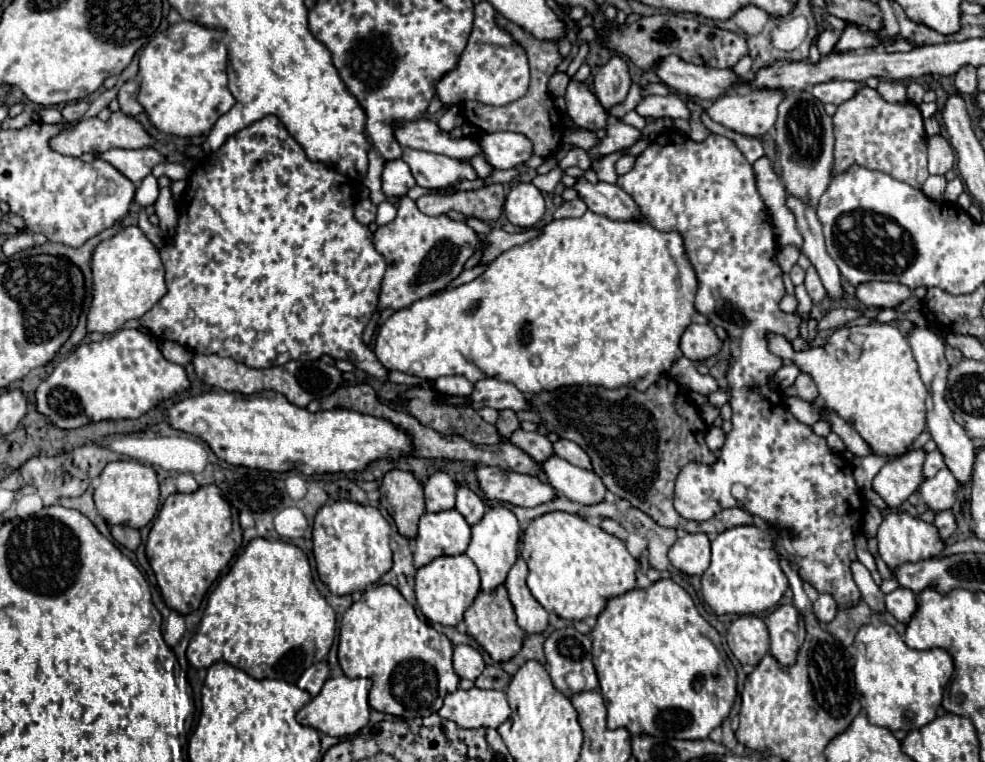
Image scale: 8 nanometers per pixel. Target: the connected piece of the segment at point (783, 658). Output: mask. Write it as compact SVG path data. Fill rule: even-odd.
M791 604L777 606L767 618L771 638L771 654L783 666L791 666L797 660L797 652L805 640L805 622L799 610Z

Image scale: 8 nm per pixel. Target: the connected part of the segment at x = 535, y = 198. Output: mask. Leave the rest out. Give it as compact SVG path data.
M517 182L511 186L503 208L511 224L521 228L531 228L545 214L545 200L533 184Z

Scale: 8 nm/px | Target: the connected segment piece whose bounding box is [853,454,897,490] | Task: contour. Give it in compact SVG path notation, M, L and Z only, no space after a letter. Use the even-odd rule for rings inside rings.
M871 454L860 458L861 464L854 466L853 476L856 480L858 487L861 490L869 490L872 488L872 480L876 474L881 470L881 466L889 460L893 460L897 456L877 456L877 454Z

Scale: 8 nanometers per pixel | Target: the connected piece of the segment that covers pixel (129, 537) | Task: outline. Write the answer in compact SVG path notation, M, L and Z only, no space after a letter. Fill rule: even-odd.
M109 526L111 530L111 536L121 544L125 546L127 550L135 550L141 542L141 536L139 536L139 530L131 528L131 526Z

